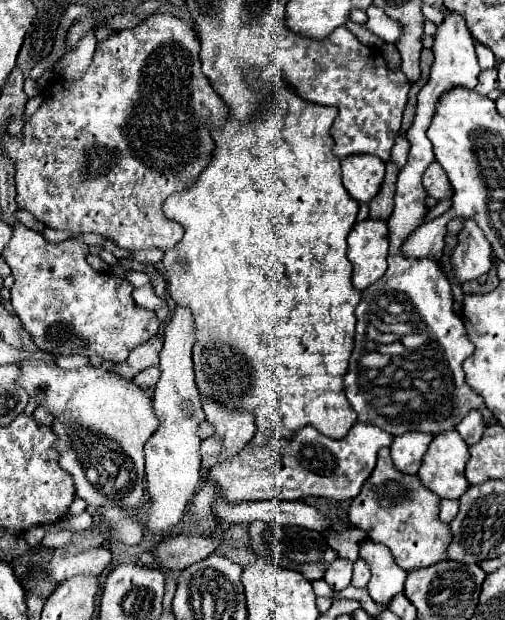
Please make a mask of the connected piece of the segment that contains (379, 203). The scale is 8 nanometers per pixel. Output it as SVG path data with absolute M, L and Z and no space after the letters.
M391 168L393 172L387 172L385 176L385 184L381 186L379 194L369 202L369 218L381 218L387 220L393 212L393 194L395 194L395 182L397 182L397 174L399 168Z

